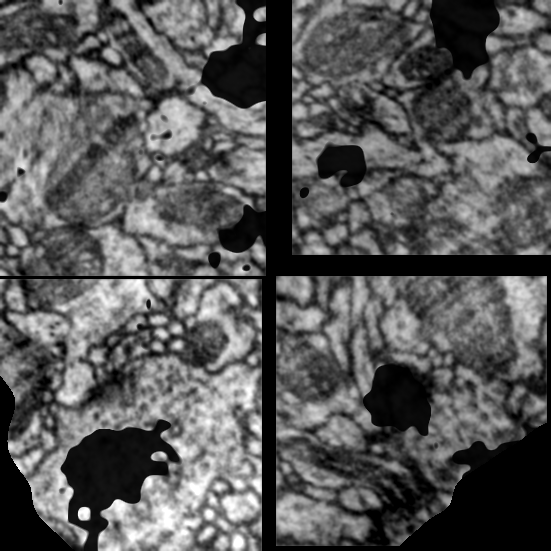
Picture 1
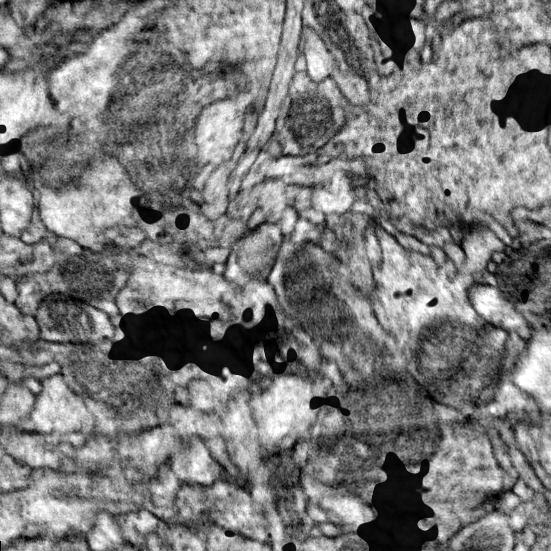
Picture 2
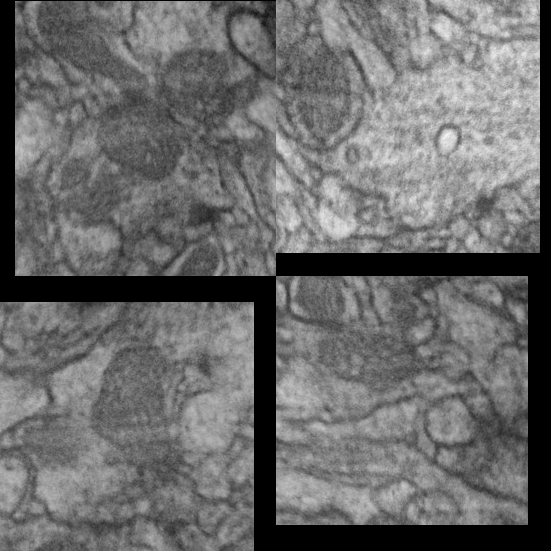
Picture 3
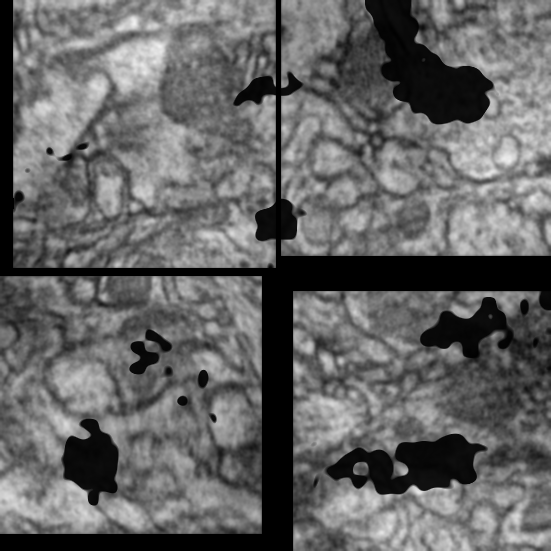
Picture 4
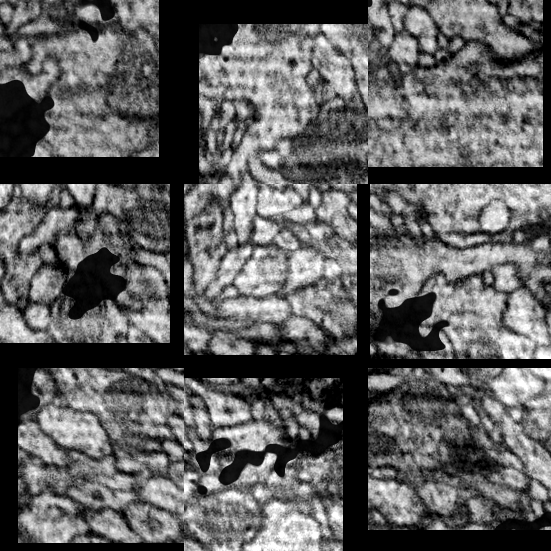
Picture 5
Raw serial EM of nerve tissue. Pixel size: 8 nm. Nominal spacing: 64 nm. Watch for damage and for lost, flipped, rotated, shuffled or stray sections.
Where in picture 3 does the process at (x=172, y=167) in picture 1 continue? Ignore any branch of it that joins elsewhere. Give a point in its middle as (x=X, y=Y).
(x=52, y=73)

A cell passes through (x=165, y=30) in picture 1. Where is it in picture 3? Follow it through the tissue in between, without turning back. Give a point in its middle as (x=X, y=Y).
(x=508, y=473)

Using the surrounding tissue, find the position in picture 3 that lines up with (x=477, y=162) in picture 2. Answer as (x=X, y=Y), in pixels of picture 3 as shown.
(x=512, y=149)

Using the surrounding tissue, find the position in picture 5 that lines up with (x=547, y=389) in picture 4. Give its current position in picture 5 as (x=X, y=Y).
(x=490, y=405)

